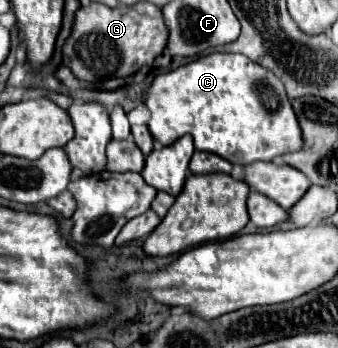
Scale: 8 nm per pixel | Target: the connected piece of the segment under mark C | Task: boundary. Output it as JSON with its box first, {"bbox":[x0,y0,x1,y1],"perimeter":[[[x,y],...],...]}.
{"bbox":[146,54,304,166],"perimeter":[[[210,54],[172,72],[156,76],[150,86],[150,94],[146,96],[146,106],[152,114],[148,128],[154,140],[158,140],[162,146],[170,146],[180,136],[190,134],[194,138],[196,150],[218,154],[230,164],[248,166],[258,160],[270,162],[276,156],[296,152],[304,144],[300,124],[290,100],[286,98],[284,84],[272,72],[248,60],[244,54]]]}

